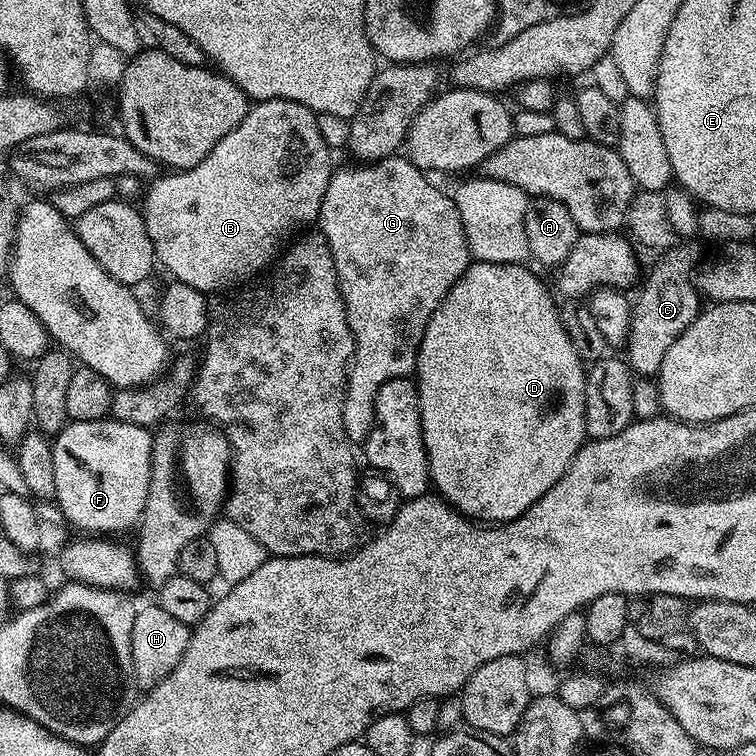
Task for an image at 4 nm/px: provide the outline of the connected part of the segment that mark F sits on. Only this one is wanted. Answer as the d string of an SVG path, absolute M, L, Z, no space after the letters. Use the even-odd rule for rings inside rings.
M105 418L82 422L73 420L64 425L63 430L52 440L52 453L54 454L54 486L56 487L55 503L64 515L65 521L76 528L81 528L84 534L110 534L106 532L120 532L137 523L146 506L146 494L150 490L150 466L152 465L152 437L153 433L142 425L128 425L126 422Z

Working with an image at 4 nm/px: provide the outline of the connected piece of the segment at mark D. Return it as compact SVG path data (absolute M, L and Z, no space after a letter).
M472 262L468 269L454 282L454 286L442 298L438 310L430 318L426 326L426 334L422 334L420 349L416 355L414 383L420 395L420 421L422 422L422 438L428 455L428 469L432 475L435 491L447 500L456 511L476 522L491 522L499 526L510 520L518 519L570 466L578 450L586 443L586 364L581 360L578 350L574 350L574 342L566 334L560 321L560 309L557 301L552 301L553 293L524 264L491 264L490 262Z

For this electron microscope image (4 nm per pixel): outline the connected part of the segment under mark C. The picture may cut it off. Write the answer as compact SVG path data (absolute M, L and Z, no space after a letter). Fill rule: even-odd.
M677 246L661 256L664 257L653 266L640 297L635 297L632 306L626 363L640 378L652 378L659 373L662 358L666 358L666 350L670 350L674 338L678 338L678 334L682 334L682 330L686 330L686 326L690 326L702 311L702 297L694 283L695 254L688 246Z

